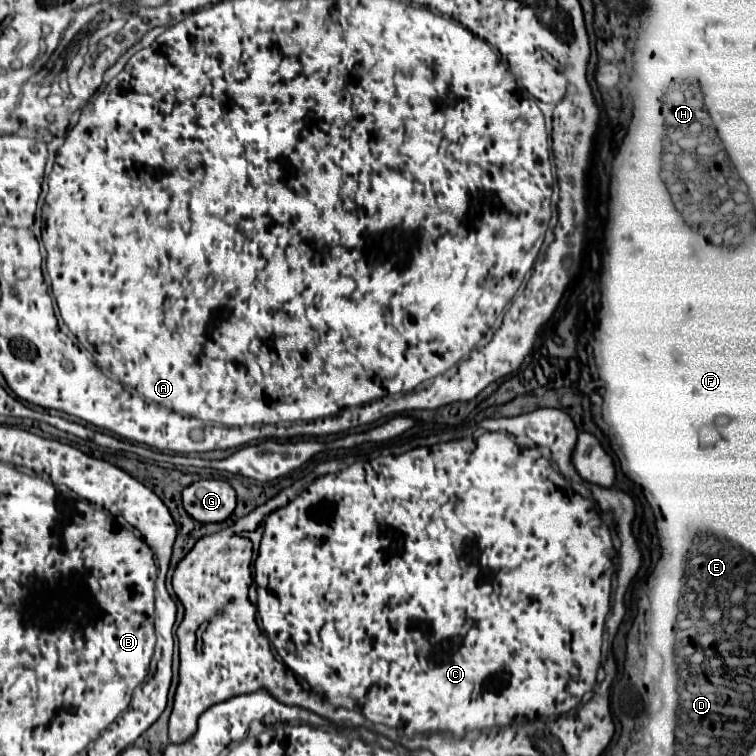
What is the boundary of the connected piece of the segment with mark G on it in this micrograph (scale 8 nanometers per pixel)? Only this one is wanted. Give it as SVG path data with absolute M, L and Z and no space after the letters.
M201 480L183 490L185 512L199 522L223 522L235 510L235 490L223 480Z

